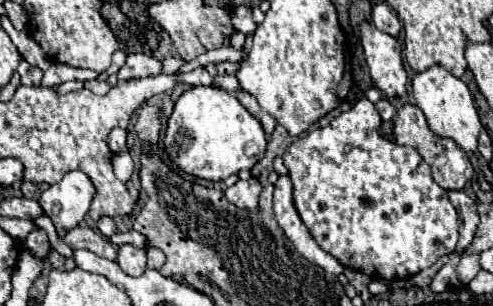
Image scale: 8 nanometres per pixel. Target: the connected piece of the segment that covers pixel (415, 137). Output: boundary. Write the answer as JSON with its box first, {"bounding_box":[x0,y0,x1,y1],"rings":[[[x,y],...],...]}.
{"bounding_box":[394,105,472,191],"rings":[[[404,105],[396,113],[396,119],[394,119],[394,137],[396,137],[398,145],[410,145],[410,147],[414,147],[422,155],[422,159],[432,167],[434,181],[440,187],[444,187],[446,191],[450,191],[450,189],[458,189],[460,191],[466,185],[466,181],[472,177],[472,165],[468,161],[466,151],[460,149],[452,139],[444,139],[444,137],[434,135],[428,129],[428,125],[426,125],[424,113],[416,105]]]}

